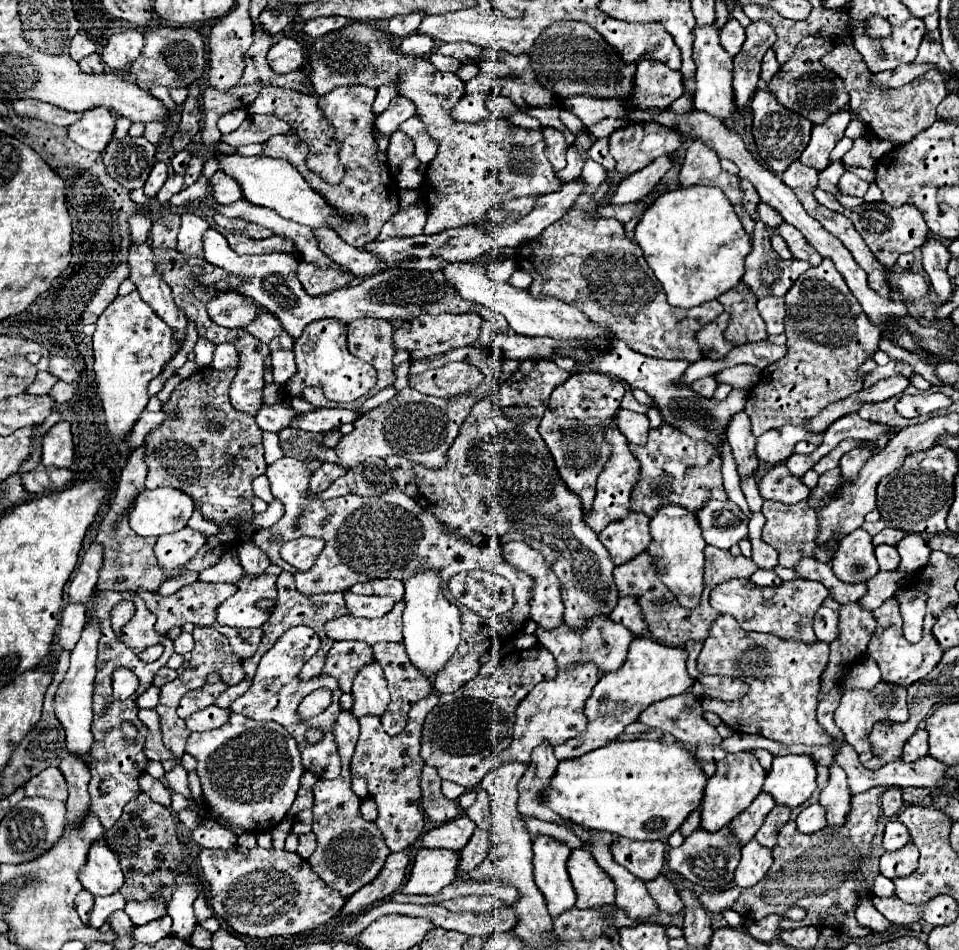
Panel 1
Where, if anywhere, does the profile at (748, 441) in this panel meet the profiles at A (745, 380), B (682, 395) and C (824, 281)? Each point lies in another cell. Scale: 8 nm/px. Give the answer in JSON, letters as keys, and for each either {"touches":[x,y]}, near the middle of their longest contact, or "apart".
{"A":"apart","B":{"touches":[729,422]},"C":{"touches":[750,424]}}

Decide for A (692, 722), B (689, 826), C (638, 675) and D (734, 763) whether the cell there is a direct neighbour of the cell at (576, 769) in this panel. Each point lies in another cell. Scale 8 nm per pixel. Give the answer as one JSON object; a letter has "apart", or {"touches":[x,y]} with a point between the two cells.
{"A":{"touches":[684,745]},"B":{"touches":[688,817]},"C":{"touches":[588,752]},"D":{"touches":[703,793]}}

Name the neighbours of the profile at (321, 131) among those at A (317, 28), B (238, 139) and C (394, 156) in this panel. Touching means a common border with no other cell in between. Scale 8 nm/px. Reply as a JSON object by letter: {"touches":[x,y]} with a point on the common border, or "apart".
{"A":"apart","B":{"touches":[272,115]},"C":"apart"}

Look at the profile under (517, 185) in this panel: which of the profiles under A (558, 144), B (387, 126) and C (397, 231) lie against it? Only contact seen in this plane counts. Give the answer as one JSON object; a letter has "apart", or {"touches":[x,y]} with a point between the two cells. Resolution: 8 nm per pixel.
{"A":{"touches":[545,152]},"B":{"touches":[409,99]},"C":{"touches":[425,222]}}

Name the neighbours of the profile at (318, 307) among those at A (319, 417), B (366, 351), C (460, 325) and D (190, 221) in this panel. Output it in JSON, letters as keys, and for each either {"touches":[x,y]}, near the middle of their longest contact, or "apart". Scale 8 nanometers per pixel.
{"A":"apart","B":{"touches":[373,317]},"C":{"touches":[442,313]},"D":{"touches":[202,242]}}

